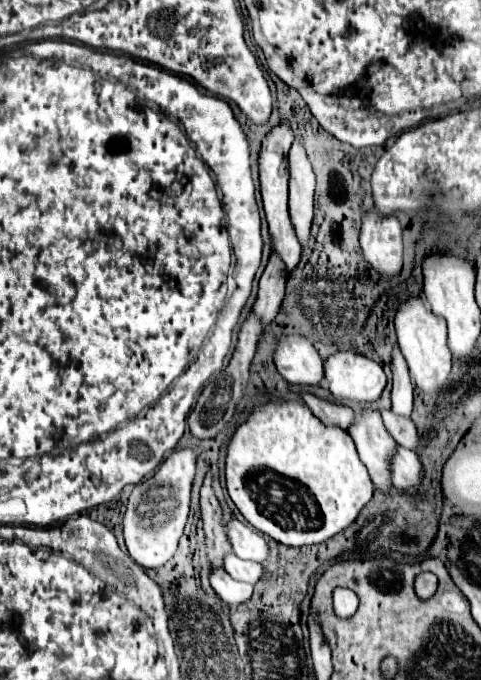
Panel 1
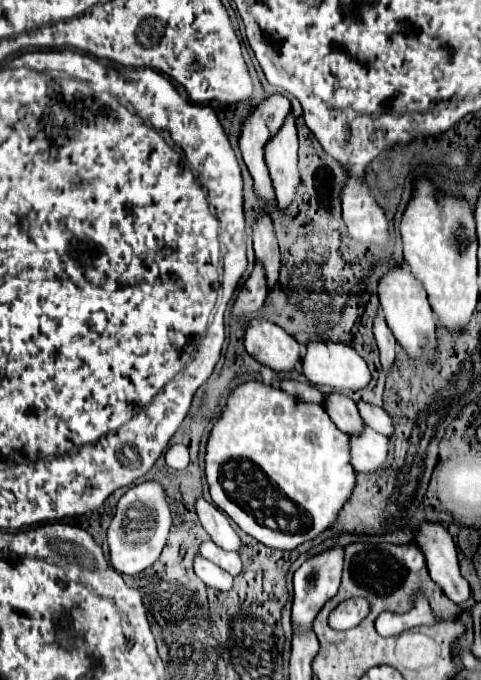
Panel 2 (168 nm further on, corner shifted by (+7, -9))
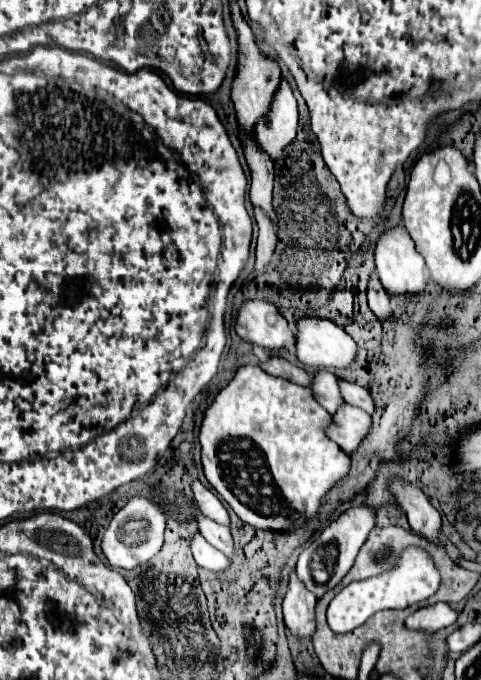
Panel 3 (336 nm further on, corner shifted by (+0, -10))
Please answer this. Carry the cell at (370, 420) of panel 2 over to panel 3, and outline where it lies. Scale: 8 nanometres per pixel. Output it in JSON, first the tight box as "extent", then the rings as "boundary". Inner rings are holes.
{"extent":[339,380,375,416],"boundary":[[[339,380],[339,386],[341,386],[341,394],[347,400],[347,404],[363,408],[367,414],[373,416],[375,402],[371,400],[371,394],[367,388],[361,388],[361,386],[357,386],[353,382],[345,382],[345,380]]]}

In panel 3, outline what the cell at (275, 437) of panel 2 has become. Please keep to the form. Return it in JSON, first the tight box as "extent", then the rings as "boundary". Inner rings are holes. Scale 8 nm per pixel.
{"extent":[199,366,351,532],"boundary":[[[241,366],[235,374],[235,378],[215,396],[213,404],[205,410],[205,416],[203,416],[203,424],[201,424],[201,432],[199,432],[199,442],[201,442],[201,462],[203,462],[203,470],[205,470],[205,476],[209,480],[209,484],[217,490],[217,494],[233,508],[233,512],[249,526],[253,528],[259,528],[259,530],[271,530],[271,532],[293,532],[301,526],[305,526],[307,520],[313,520],[317,518],[319,514],[319,508],[323,504],[323,498],[327,496],[327,492],[339,482],[343,480],[349,470],[351,470],[351,458],[327,436],[327,426],[331,422],[331,414],[319,406],[319,402],[315,400],[313,392],[309,388],[303,388],[303,386],[297,386],[297,384],[291,384],[289,380],[283,380],[283,378],[275,378],[267,372],[263,372],[259,366]]]}

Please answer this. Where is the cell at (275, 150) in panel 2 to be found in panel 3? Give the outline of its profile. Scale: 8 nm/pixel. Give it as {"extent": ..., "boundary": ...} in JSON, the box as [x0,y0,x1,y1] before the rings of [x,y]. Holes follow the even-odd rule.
{"extent":[255,80,299,162],"boundary":[[[281,80],[281,86],[273,98],[269,114],[257,122],[255,140],[259,148],[263,148],[273,162],[287,156],[287,146],[295,140],[299,128],[299,110],[297,100],[287,84]]]}

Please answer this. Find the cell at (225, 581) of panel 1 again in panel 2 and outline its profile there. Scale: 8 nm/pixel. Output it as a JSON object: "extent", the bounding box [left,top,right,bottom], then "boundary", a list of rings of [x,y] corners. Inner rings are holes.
{"extent":[194,555,232,591],"boundary":[[[202,555],[194,557],[194,573],[212,589],[218,591],[228,591],[232,589],[232,575],[226,573],[224,569],[220,569],[218,565],[210,563],[208,559],[204,559]]]}

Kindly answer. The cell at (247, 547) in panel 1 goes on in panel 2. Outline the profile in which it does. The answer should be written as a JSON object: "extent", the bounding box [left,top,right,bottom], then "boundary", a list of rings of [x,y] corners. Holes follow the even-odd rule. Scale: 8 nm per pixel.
{"extent":[194,497,240,551],"boundary":[[[204,497],[196,499],[194,507],[196,507],[196,513],[198,513],[202,527],[206,529],[206,533],[210,535],[212,541],[216,541],[226,551],[238,551],[240,549],[240,539],[238,539],[236,531],[232,529],[230,519],[218,507],[208,503]]]}

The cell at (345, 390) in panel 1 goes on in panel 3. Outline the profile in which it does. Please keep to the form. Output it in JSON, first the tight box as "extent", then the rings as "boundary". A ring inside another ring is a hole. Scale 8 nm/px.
{"extent":[297,318,357,372],"boundary":[[[303,318],[297,324],[297,358],[303,366],[315,370],[329,370],[339,372],[353,366],[357,360],[357,344],[355,340],[335,322],[321,320],[321,318]]]}

